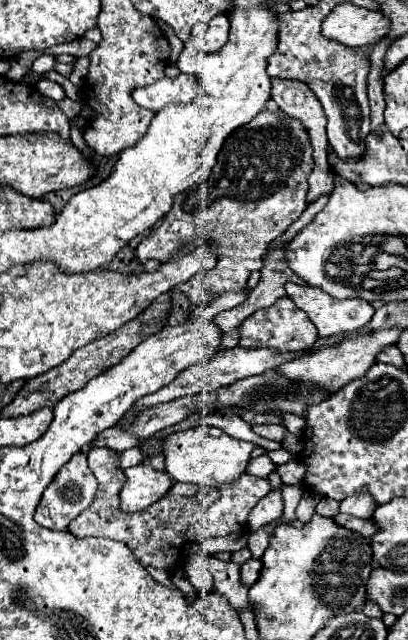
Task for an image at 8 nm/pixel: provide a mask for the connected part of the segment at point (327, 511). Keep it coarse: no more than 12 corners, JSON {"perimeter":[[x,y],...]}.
{"perimeter":[[324,497],[315,511],[325,517],[339,513],[340,503]]}

